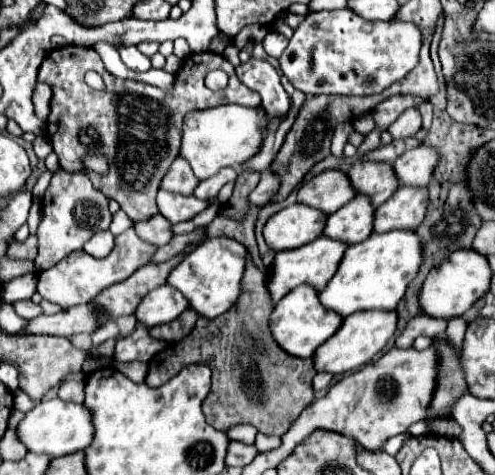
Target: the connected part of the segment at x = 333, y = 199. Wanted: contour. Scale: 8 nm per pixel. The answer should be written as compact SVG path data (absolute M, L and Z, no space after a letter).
M325 170L299 186L297 202L319 208L325 214L333 214L341 206L345 206L355 194L357 192L345 172Z

